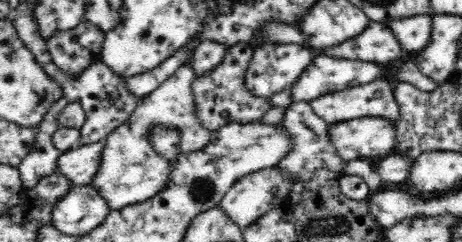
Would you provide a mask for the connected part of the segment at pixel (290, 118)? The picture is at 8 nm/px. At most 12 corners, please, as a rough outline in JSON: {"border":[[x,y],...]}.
{"border":[[295,102],[274,124],[288,154],[274,166],[301,187],[318,169],[346,166],[328,139],[329,124]]}

